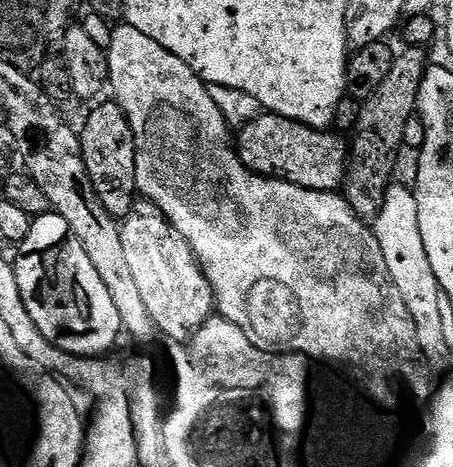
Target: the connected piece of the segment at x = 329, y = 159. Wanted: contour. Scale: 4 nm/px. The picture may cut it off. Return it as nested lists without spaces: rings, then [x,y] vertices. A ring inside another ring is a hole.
[[[263,112],[238,131],[237,149],[240,160],[256,174],[266,178],[276,178],[289,184],[297,184],[301,188],[338,191],[347,181],[347,171],[349,169],[349,142],[348,139],[343,138],[346,137],[335,132],[306,126],[297,120],[289,120],[280,114]]]

